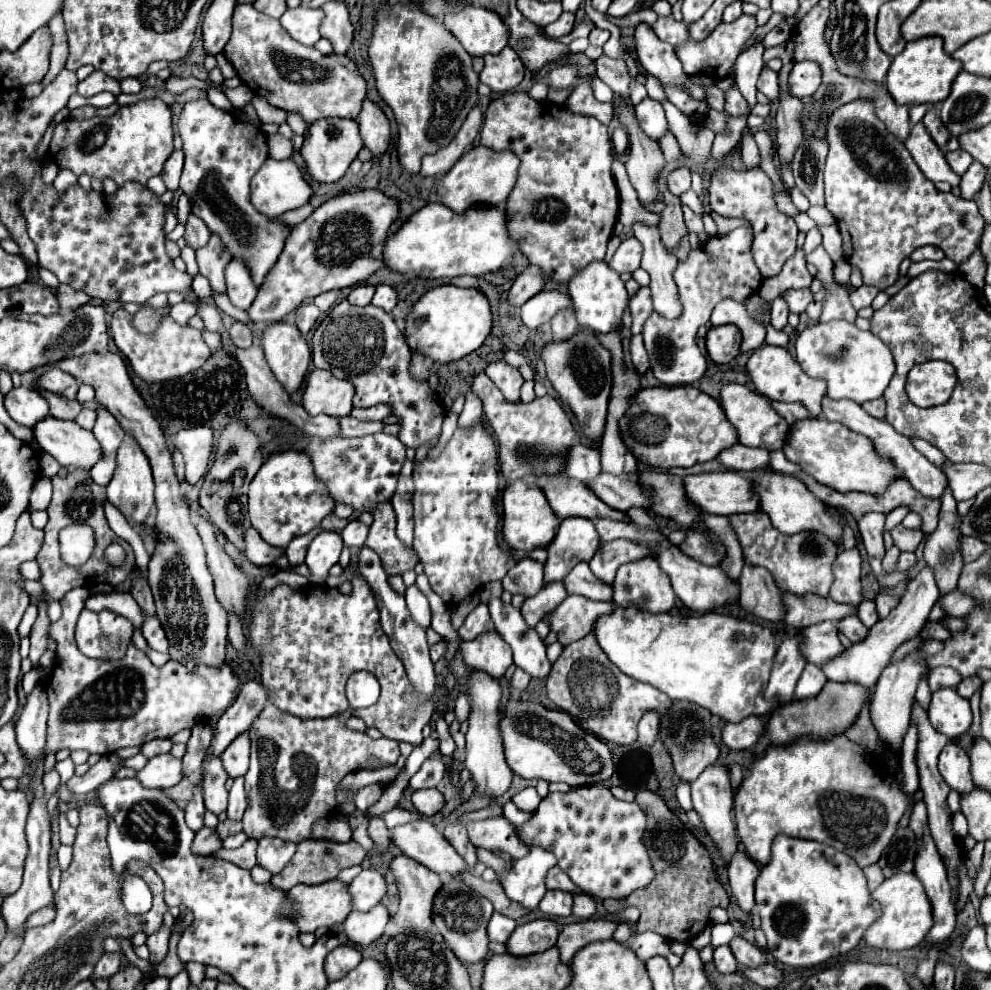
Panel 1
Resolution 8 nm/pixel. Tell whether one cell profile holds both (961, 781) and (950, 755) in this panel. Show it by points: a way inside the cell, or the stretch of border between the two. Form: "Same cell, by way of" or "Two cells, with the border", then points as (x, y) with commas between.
Same cell, by way of (954, 768)

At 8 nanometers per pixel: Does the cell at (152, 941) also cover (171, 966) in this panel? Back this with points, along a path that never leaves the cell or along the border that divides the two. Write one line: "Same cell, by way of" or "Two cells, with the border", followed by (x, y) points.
Two cells, with the border (154, 965), (160, 964), (166, 958), (166, 955), (168, 954), (168, 943), (173, 929)

